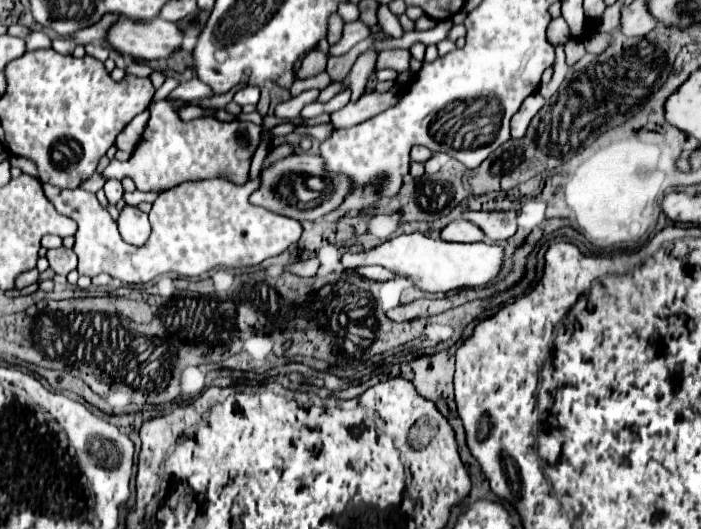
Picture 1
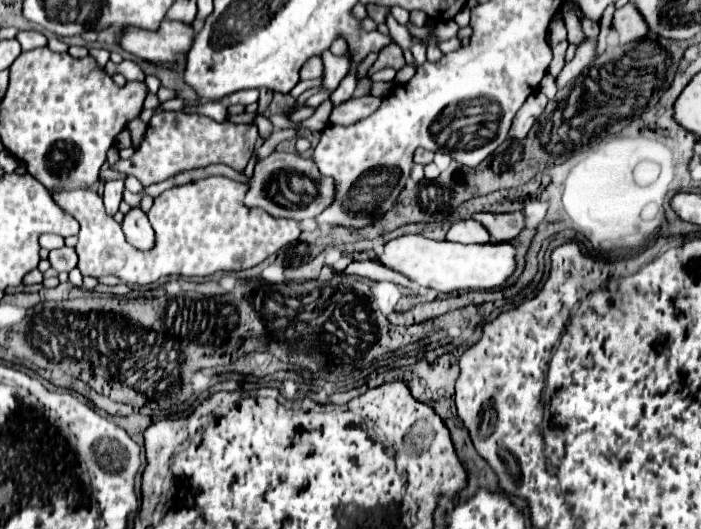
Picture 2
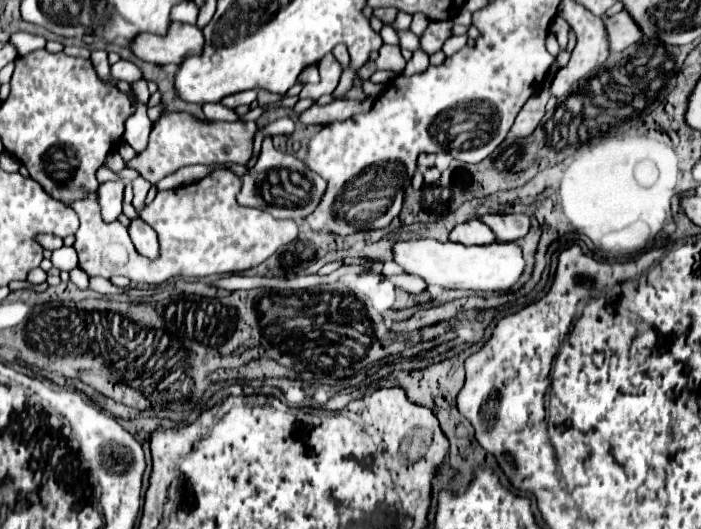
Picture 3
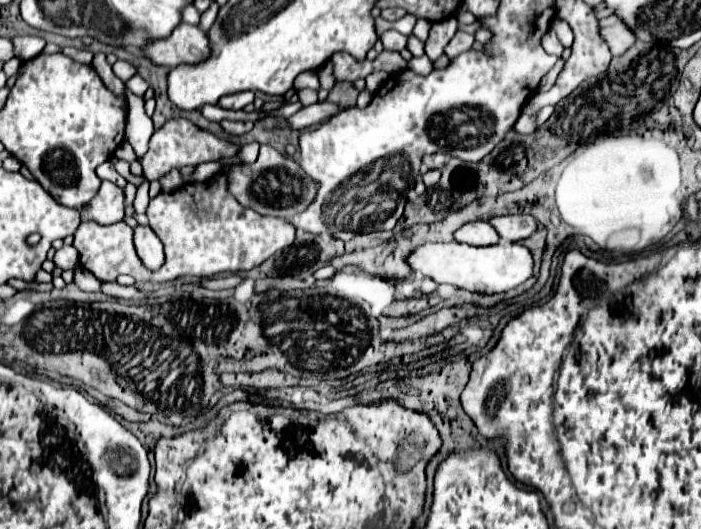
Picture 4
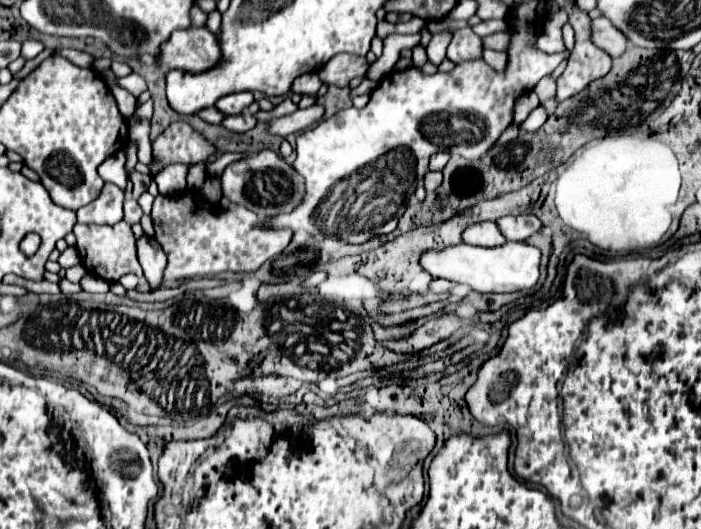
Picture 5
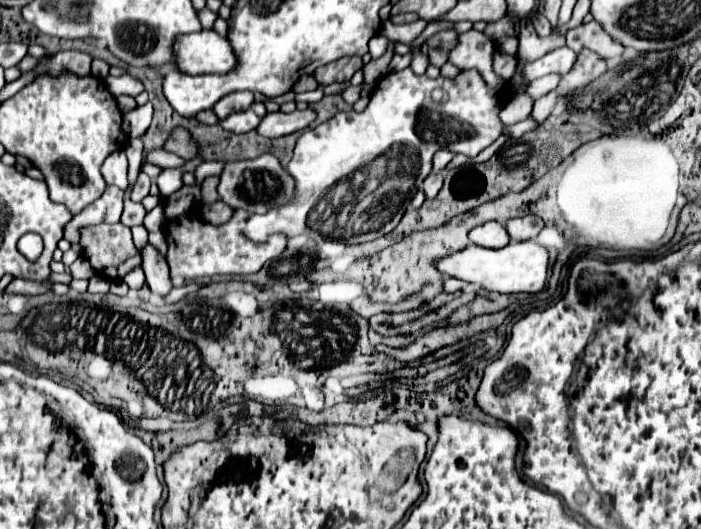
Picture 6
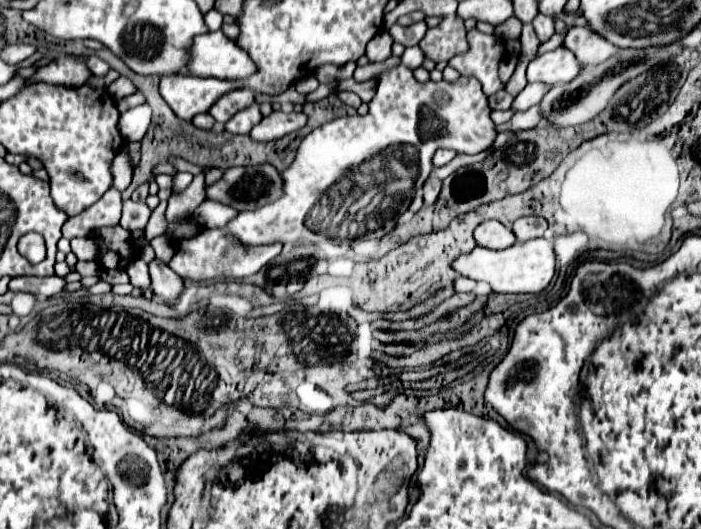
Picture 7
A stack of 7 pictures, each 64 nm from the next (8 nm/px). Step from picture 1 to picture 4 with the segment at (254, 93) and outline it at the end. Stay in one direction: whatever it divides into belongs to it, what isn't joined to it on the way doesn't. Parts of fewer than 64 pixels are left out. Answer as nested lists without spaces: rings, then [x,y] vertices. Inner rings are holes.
[[[240,92],[240,94],[224,96],[224,98],[220,98],[218,104],[222,108],[228,108],[228,110],[242,110],[250,102],[254,102],[254,92]]]

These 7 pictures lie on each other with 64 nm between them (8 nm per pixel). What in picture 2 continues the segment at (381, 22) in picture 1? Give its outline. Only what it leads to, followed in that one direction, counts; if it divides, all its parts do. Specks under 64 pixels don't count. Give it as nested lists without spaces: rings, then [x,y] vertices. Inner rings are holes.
[[[388,14],[388,16],[386,16],[386,26],[388,26],[390,36],[396,40],[396,44],[398,44],[398,46],[402,46],[404,50],[406,50],[406,48],[410,48],[410,32],[406,30],[406,26],[398,24],[398,22],[394,20],[394,16],[392,16],[392,14]]]

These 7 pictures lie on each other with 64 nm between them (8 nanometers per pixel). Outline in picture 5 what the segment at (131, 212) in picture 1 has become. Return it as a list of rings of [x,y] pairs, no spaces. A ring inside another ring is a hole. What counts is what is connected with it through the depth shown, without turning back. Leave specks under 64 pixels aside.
[[[142,236],[136,240],[136,250],[138,250],[138,260],[144,268],[144,276],[150,282],[152,290],[158,290],[162,286],[162,272],[166,268],[166,254],[162,250],[162,246],[150,238],[150,236]]]

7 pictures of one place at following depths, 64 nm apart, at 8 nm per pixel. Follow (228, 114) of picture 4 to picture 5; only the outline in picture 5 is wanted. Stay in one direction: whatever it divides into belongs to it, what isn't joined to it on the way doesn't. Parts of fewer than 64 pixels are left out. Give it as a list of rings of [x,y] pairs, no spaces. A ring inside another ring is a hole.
[[[214,106],[200,110],[198,116],[200,116],[202,120],[206,120],[206,122],[212,122],[212,124],[220,124],[220,122],[224,120],[224,114],[222,114],[218,108],[214,108]]]

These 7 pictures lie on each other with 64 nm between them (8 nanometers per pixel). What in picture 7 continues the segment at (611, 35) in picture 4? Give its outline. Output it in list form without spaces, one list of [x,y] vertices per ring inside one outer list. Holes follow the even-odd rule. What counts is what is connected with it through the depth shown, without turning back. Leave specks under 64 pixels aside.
[[[572,28],[566,38],[564,38],[564,46],[570,48],[572,52],[576,52],[576,58],[582,64],[600,64],[608,58],[612,58],[614,54],[618,54],[620,48],[616,48],[614,44],[610,44],[608,40],[604,40],[604,36],[600,36],[598,32],[594,32],[592,28]]]

